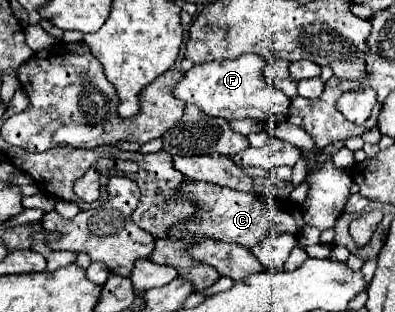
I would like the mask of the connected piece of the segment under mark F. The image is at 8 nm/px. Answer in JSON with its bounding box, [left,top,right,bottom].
[174,54,290,122]

